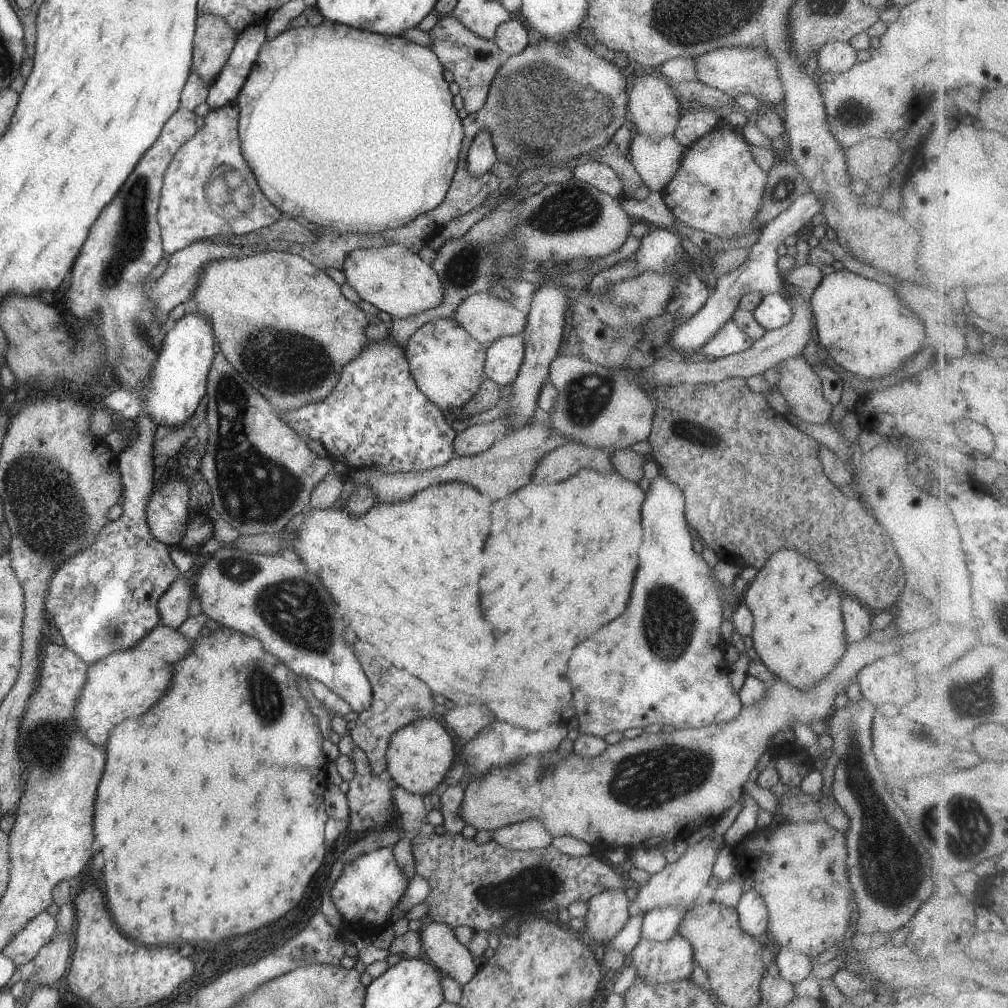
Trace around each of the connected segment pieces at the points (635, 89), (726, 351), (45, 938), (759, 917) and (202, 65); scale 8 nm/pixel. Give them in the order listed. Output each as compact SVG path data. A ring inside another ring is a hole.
M647 70L641 76L631 75L629 72L629 103L628 115L638 134L646 135L653 141L661 141L664 137L674 136L678 128L680 100L669 87L668 80L662 75Z
M734 320L726 321L708 342L705 342L697 352L704 354L708 359L719 359L748 348L754 341Z
M44 911L28 921L10 945L1 950L18 968L36 958L57 929L57 918Z
M752 887L742 893L738 904L734 907L739 914L742 930L768 943L769 912L764 899L756 889Z
M199 13L196 21L191 70L196 71L208 86L215 82L215 78L222 72L224 65L228 62L228 57L236 44L238 34L224 22L223 18Z

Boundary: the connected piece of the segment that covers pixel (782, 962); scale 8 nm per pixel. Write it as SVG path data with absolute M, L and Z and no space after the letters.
M776 947L774 958L778 966L778 974L786 982L795 985L812 976L811 959L804 953L790 950L786 947Z

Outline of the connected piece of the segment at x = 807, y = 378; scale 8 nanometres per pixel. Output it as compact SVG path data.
M798 356L784 359L774 368L777 368L780 374L775 388L783 394L789 413L799 416L813 427L827 422L834 406L824 398L821 378L814 372L812 365L804 360L804 357Z

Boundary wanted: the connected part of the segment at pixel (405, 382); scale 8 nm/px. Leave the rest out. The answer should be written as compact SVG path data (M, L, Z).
M390 334L378 344L369 342L353 361L344 365L338 384L322 402L289 411L277 410L277 414L304 440L318 440L334 461L340 460L352 468L368 467L385 473L425 471L445 465L456 457L453 442L457 432L448 425L448 417L439 406L418 388L404 348Z

